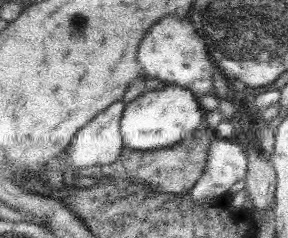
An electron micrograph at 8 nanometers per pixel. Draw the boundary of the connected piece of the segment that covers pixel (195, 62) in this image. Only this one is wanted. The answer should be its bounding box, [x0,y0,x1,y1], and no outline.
[135,18,214,98]

